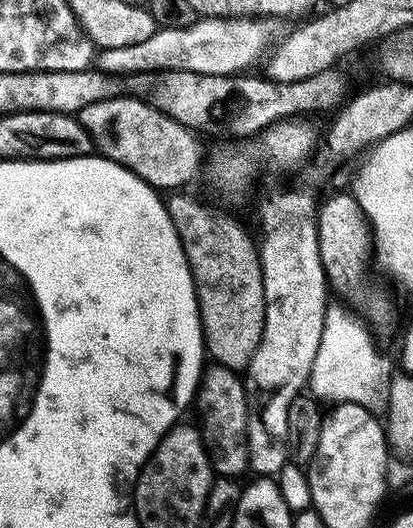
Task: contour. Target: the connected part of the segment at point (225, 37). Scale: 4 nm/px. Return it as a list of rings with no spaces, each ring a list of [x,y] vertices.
[[[198,18],[194,25],[186,28],[158,28],[154,36],[142,44],[127,45],[126,48],[100,50],[94,60],[97,69],[113,76],[126,72],[163,72],[166,70],[190,71],[200,75],[232,75],[247,73],[255,69],[271,49],[275,47],[279,21],[275,18]]]

